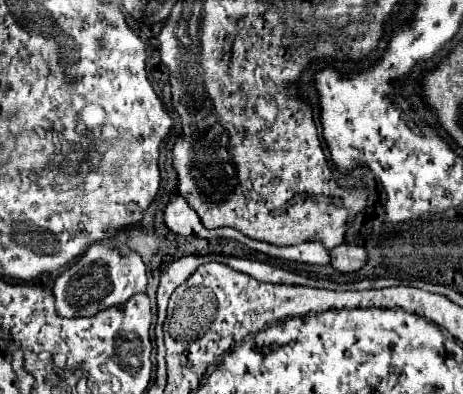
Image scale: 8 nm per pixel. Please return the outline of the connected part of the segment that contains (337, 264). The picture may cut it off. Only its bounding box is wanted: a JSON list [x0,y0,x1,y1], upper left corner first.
[331,244,367,272]

